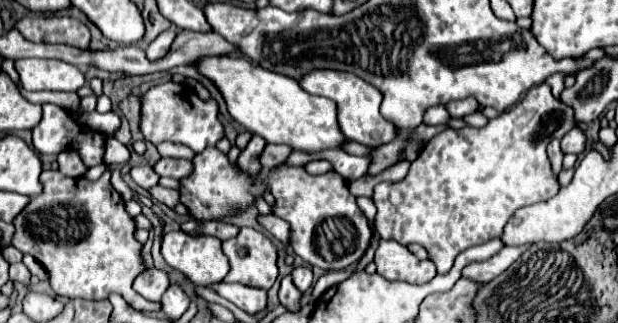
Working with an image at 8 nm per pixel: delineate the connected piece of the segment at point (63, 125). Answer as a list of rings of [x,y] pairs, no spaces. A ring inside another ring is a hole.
[[[51,103],[42,105],[41,121],[33,129],[33,145],[39,153],[53,153],[53,155],[59,155],[61,151],[67,151],[67,147],[71,147],[81,155],[81,159],[87,167],[103,163],[103,155],[105,155],[105,139],[101,133],[95,133],[89,127],[79,125],[75,119],[71,119],[67,109],[59,107],[59,105],[51,105]]]

